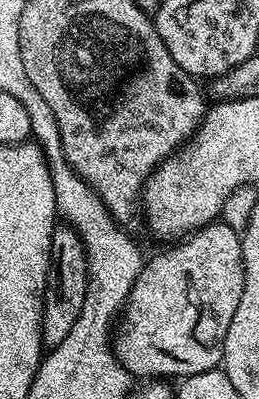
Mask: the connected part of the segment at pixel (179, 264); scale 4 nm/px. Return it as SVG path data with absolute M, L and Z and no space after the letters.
M218 219L174 245L174 249L157 253L142 264L123 316L115 325L113 354L137 379L184 379L218 368L227 327L231 327L239 295L243 295L238 230Z

